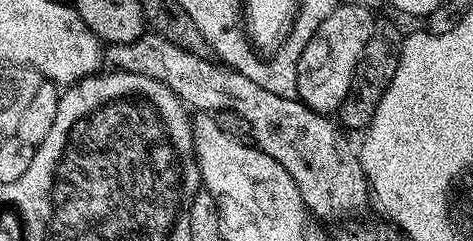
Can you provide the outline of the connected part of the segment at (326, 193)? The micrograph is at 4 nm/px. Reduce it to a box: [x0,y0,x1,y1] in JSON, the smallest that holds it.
[106,34,369,221]

